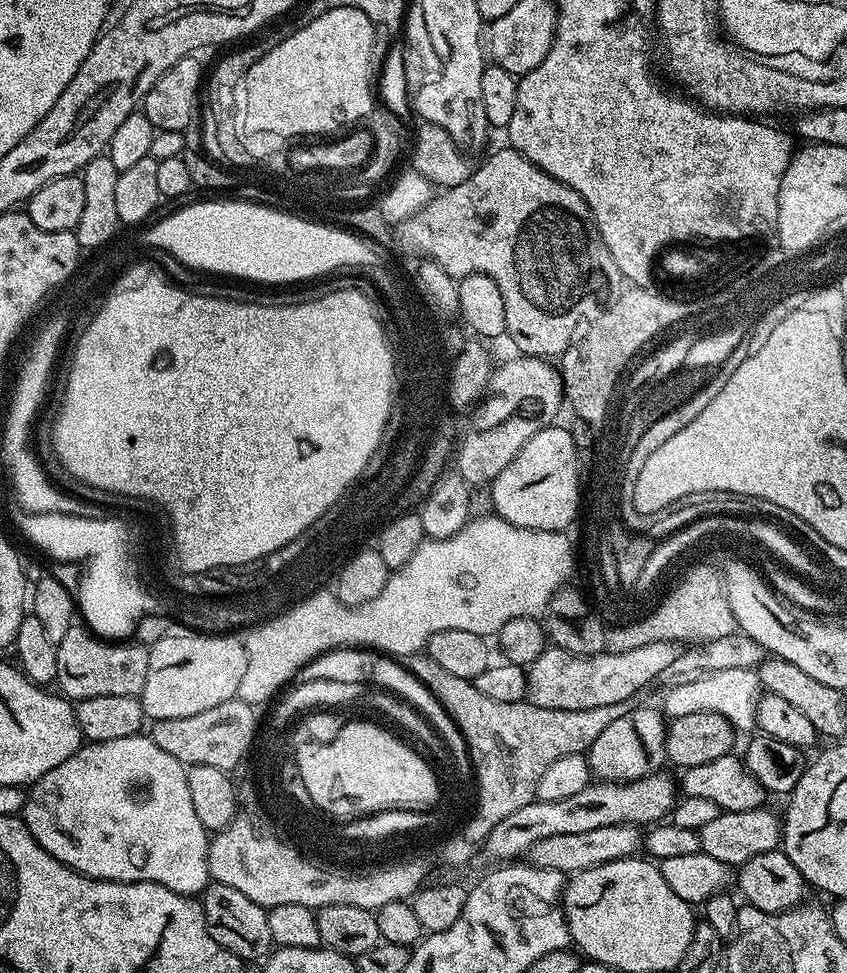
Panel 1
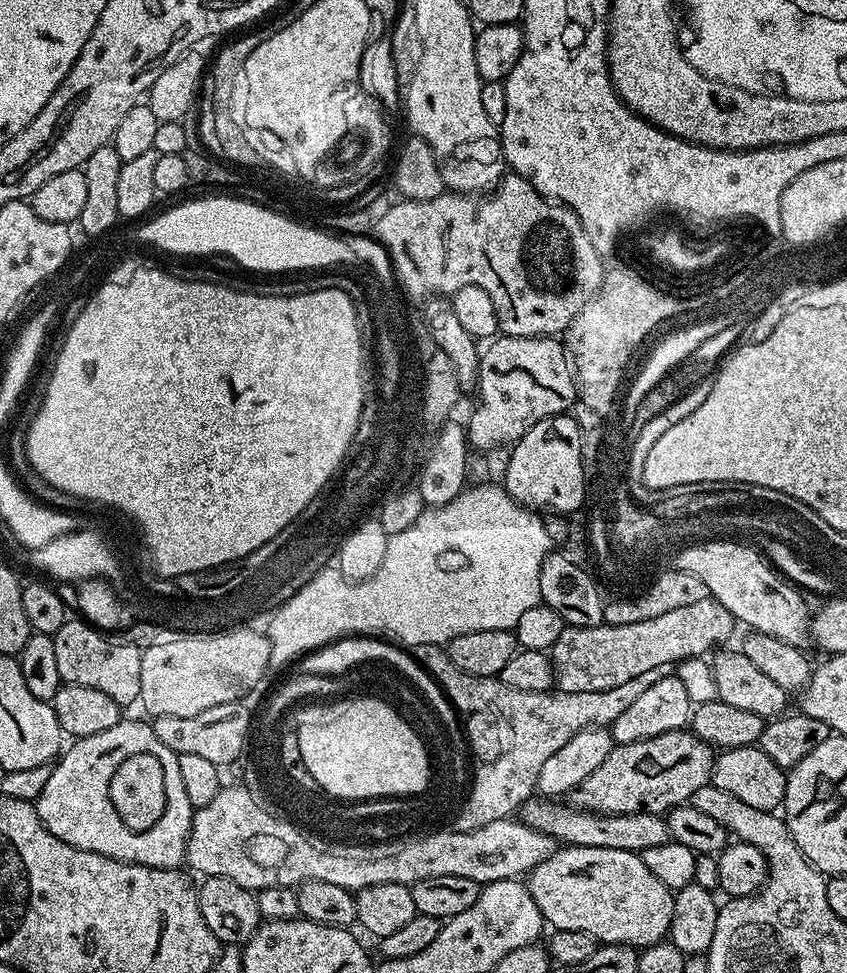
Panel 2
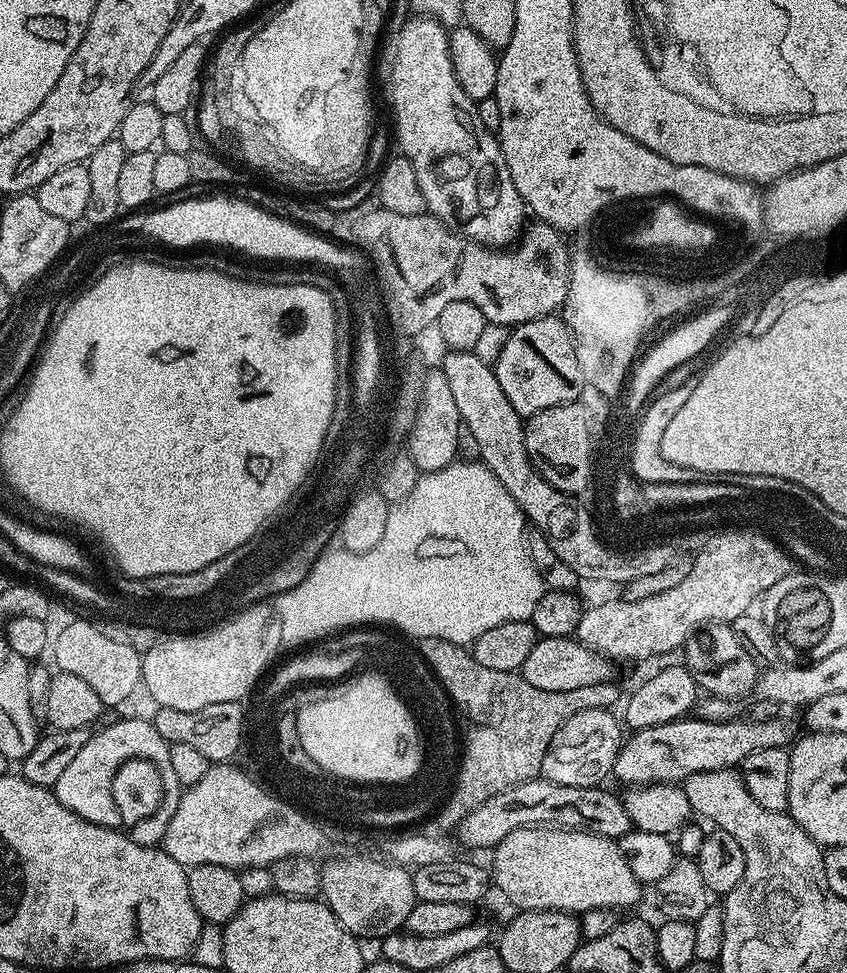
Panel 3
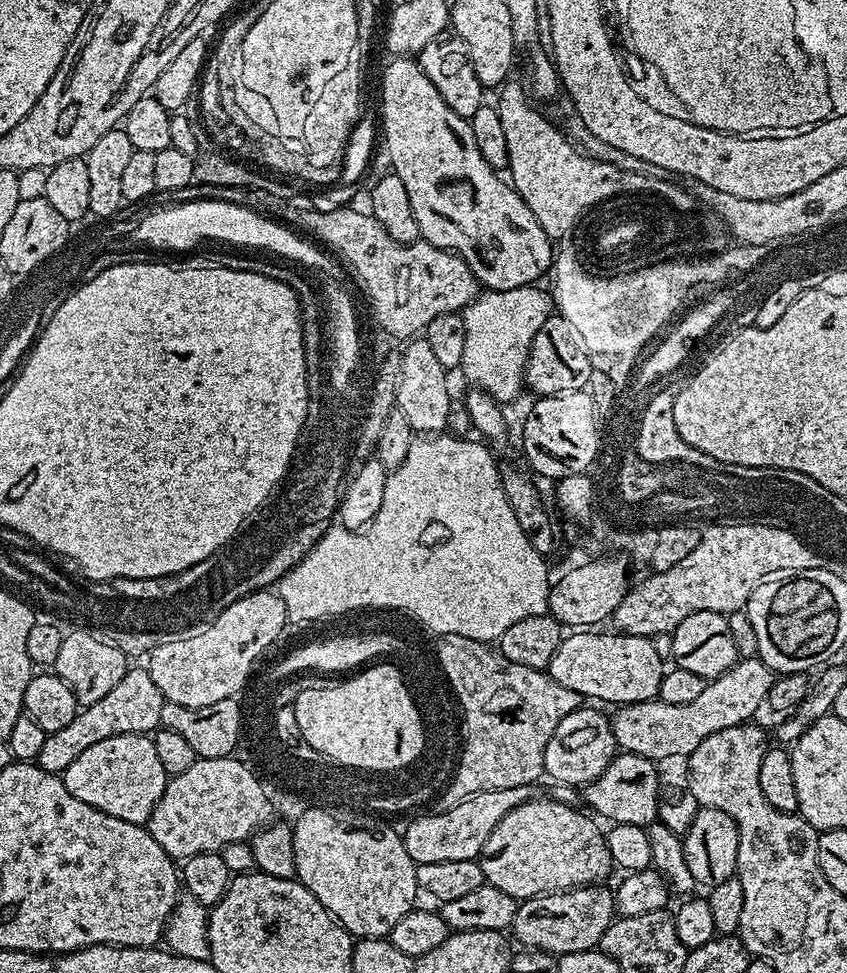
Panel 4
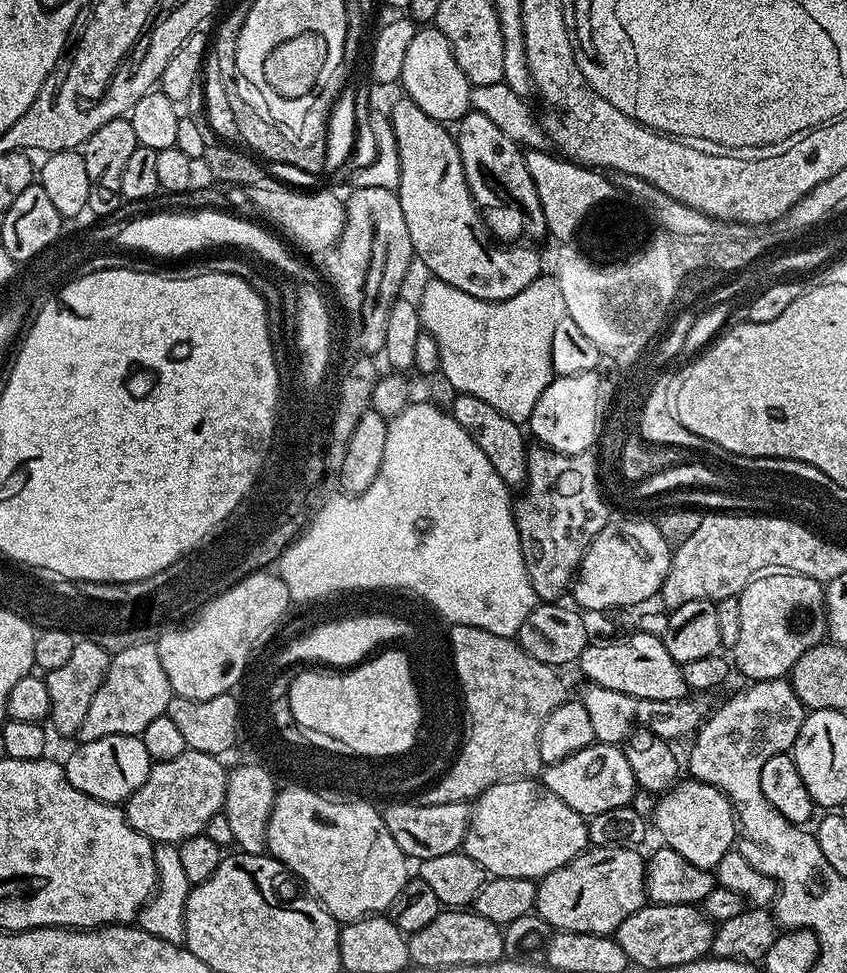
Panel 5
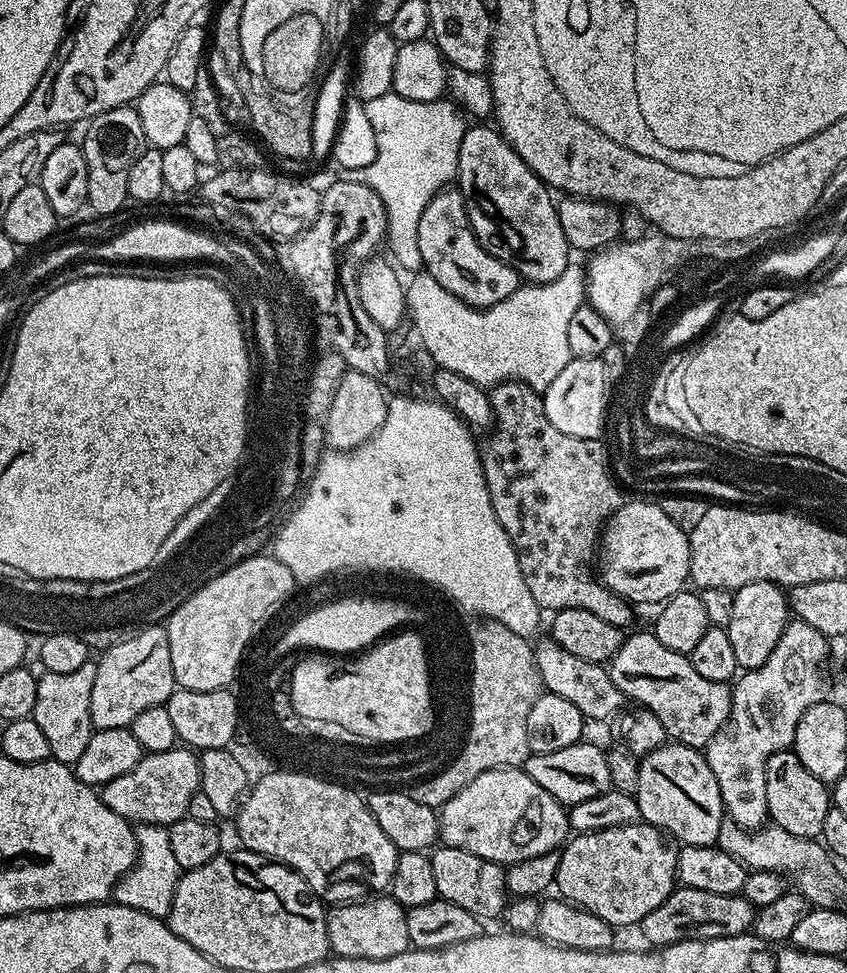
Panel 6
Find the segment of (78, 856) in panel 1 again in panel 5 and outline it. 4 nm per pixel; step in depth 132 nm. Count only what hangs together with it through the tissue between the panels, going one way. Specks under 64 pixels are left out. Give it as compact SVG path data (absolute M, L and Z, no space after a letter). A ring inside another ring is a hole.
M114 734L98 738L94 742L77 743L77 748L63 761L64 773L70 782L82 794L98 798L107 804L123 805L146 782L154 761L146 754L146 746L140 736Z

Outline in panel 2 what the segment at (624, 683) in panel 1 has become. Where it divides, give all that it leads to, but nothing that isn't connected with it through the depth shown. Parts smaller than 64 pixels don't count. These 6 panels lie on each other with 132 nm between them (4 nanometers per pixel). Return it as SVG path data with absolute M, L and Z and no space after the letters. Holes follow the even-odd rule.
M709 598L699 600L690 606L680 606L678 610L670 610L667 614L658 614L658 618L650 618L646 622L634 622L630 626L614 626L599 624L589 628L565 627L558 634L558 642L550 649L554 684L562 692L593 692L594 690L610 690L614 686L622 686L622 682L630 682L630 678L638 678L638 674L646 674L646 670L654 670L663 664L679 665L681 660L703 657L711 648L719 649L732 636L734 621L726 606Z

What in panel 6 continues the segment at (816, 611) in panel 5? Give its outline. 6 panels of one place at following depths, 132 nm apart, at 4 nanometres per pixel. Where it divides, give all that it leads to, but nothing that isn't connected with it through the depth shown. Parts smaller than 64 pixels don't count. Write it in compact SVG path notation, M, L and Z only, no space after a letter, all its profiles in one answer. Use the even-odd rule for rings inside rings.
M759 580L735 589L732 597L734 610L730 614L730 622L726 627L736 663L744 670L761 668L766 658L770 658L770 650L778 646L778 638L782 638L782 630L790 619L785 589L779 584Z

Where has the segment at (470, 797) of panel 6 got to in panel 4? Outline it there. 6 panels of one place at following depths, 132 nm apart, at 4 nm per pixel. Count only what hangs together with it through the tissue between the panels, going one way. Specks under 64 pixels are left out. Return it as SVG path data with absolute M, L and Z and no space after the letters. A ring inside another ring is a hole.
M533 798L510 810L510 814L502 818L498 826L494 826L494 834L486 838L482 853L485 881L498 886L504 893L517 897L519 901L541 896L550 890L564 892L567 888L582 888L585 883L603 881L604 872L613 871L614 868L610 850L604 846L605 833L596 832L597 821L591 815L580 816L580 810L579 807L551 798Z

